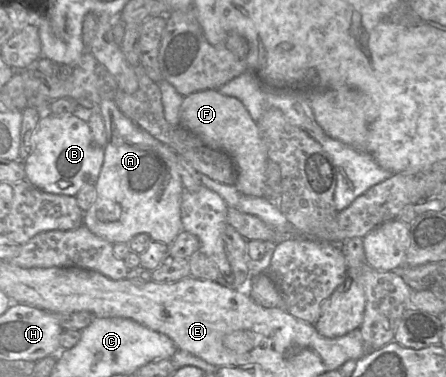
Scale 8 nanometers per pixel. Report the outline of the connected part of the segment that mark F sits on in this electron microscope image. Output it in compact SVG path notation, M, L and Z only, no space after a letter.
M204 90L185 96L180 107L180 125L196 135L211 149L225 152L233 160L237 179L235 188L243 195L268 198L266 167L267 148L257 123L240 100L225 96L218 90Z

